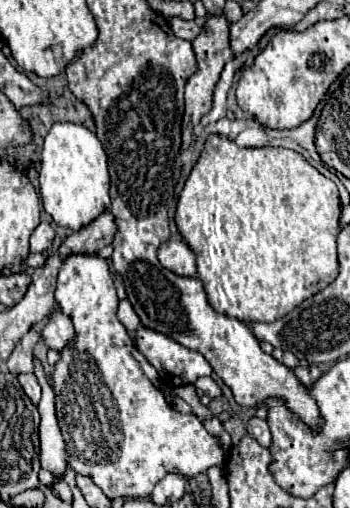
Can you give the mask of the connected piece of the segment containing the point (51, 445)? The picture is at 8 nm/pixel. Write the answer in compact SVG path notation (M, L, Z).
M34 360L34 368L36 368L38 382L42 384L42 400L38 404L38 410L42 416L40 420L40 464L42 468L52 470L56 478L62 478L62 472L66 468L66 446L64 446L64 438L62 438L62 432L56 420L56 412L54 412L54 390L46 382L44 370L38 360Z

